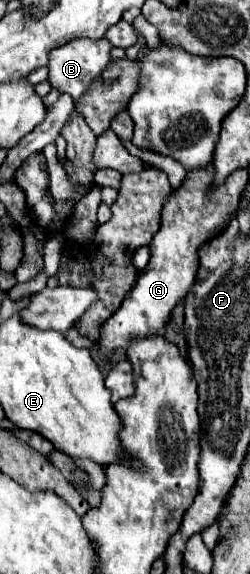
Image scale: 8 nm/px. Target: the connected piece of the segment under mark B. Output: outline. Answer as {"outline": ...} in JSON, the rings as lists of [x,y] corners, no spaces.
{"outline":[[[75,39],[65,43],[63,47],[53,49],[49,57],[49,83],[61,93],[69,93],[73,99],[79,99],[83,93],[89,91],[91,83],[99,79],[99,75],[111,63],[111,49],[113,45],[107,39],[99,39],[99,41]]]}

